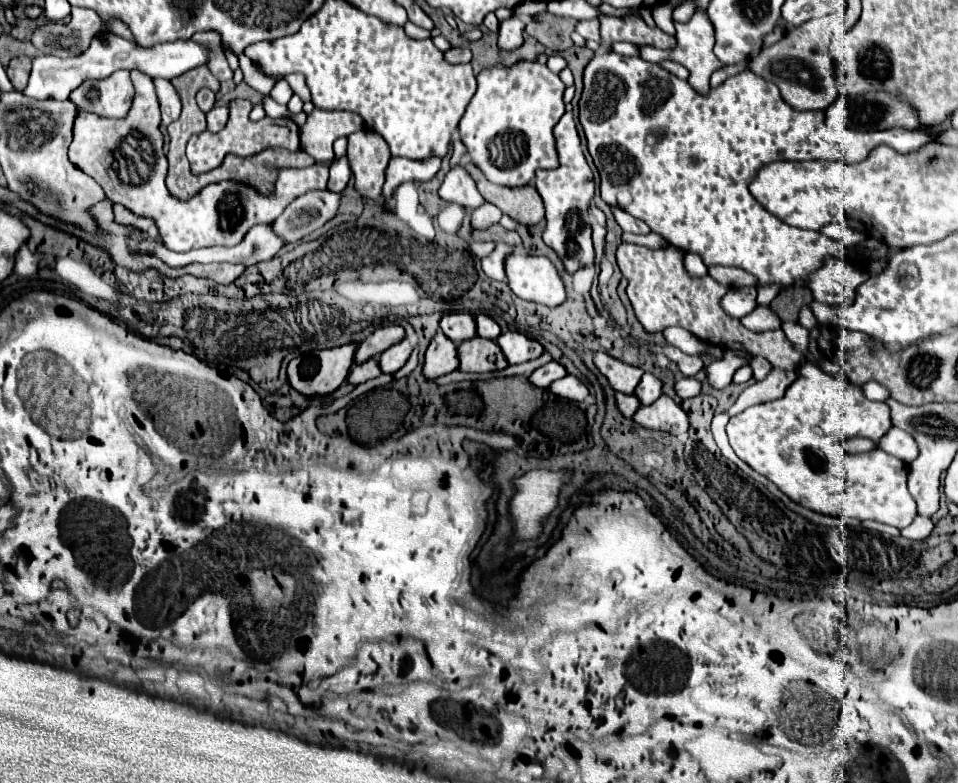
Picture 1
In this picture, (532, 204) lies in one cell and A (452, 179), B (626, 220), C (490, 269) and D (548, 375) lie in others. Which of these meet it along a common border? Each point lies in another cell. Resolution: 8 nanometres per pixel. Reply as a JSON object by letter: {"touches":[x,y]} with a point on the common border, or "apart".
{"A":{"touches":[474,180]},"B":"apart","C":"apart","D":"apart"}

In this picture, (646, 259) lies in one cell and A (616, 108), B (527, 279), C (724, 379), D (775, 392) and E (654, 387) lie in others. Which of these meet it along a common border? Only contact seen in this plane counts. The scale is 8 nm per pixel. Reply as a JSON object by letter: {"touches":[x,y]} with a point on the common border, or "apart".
{"A":{"touches":[677,248]},"B":"apart","C":{"touches":[747,352]},"D":{"touches":[784,369]},"E":"apart"}

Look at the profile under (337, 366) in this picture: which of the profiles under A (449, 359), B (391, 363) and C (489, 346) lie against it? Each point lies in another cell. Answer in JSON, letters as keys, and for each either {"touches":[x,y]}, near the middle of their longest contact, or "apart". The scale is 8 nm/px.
{"A":"apart","B":"apart","C":"apart"}

